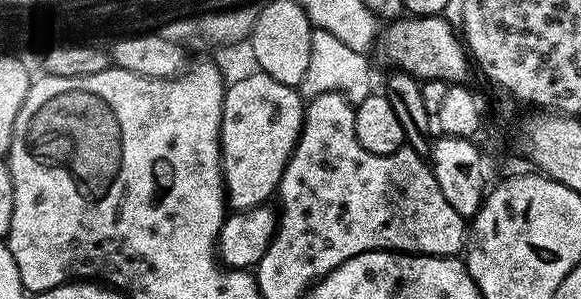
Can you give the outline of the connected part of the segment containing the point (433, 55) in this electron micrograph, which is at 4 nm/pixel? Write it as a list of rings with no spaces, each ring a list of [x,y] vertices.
[[[443,16],[413,17],[396,19],[383,26],[378,37],[380,53],[401,73],[419,79],[421,82],[428,80],[442,80],[447,83],[460,83],[465,79],[470,66],[470,57],[462,44],[461,38],[454,30],[453,22]]]

